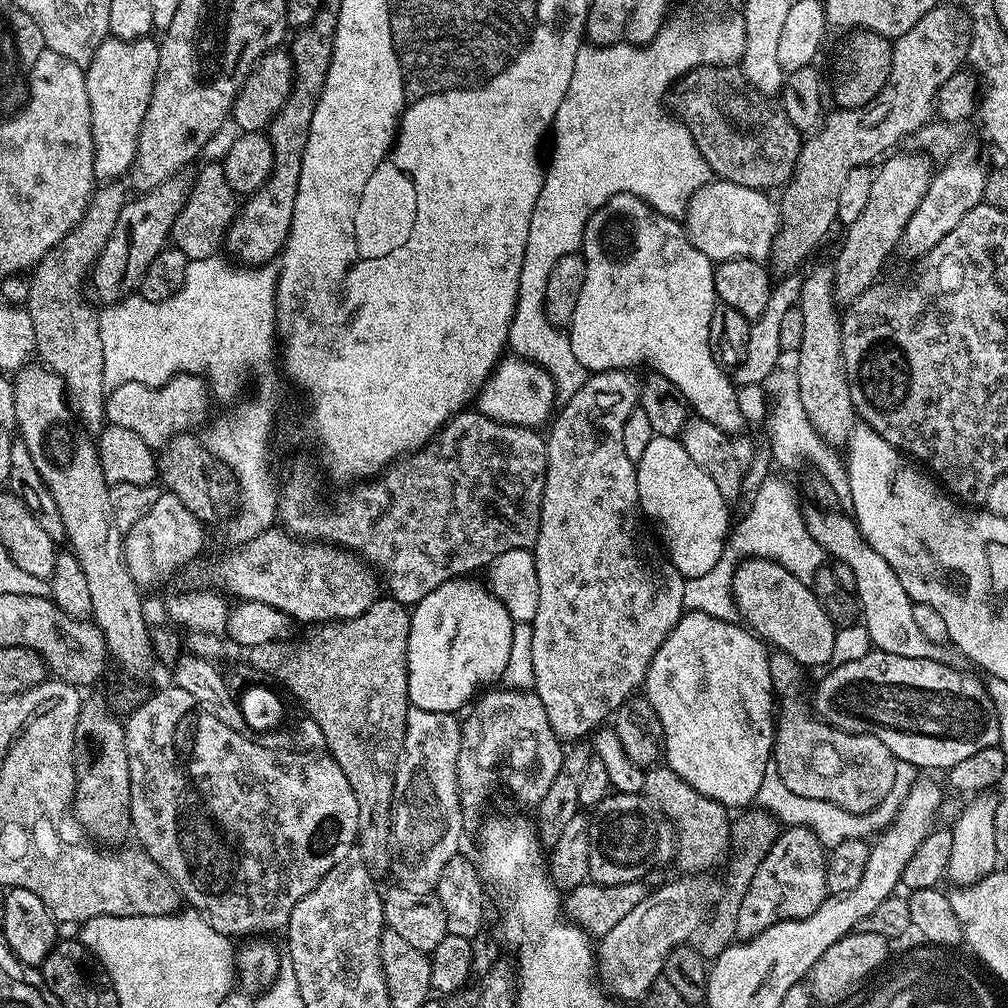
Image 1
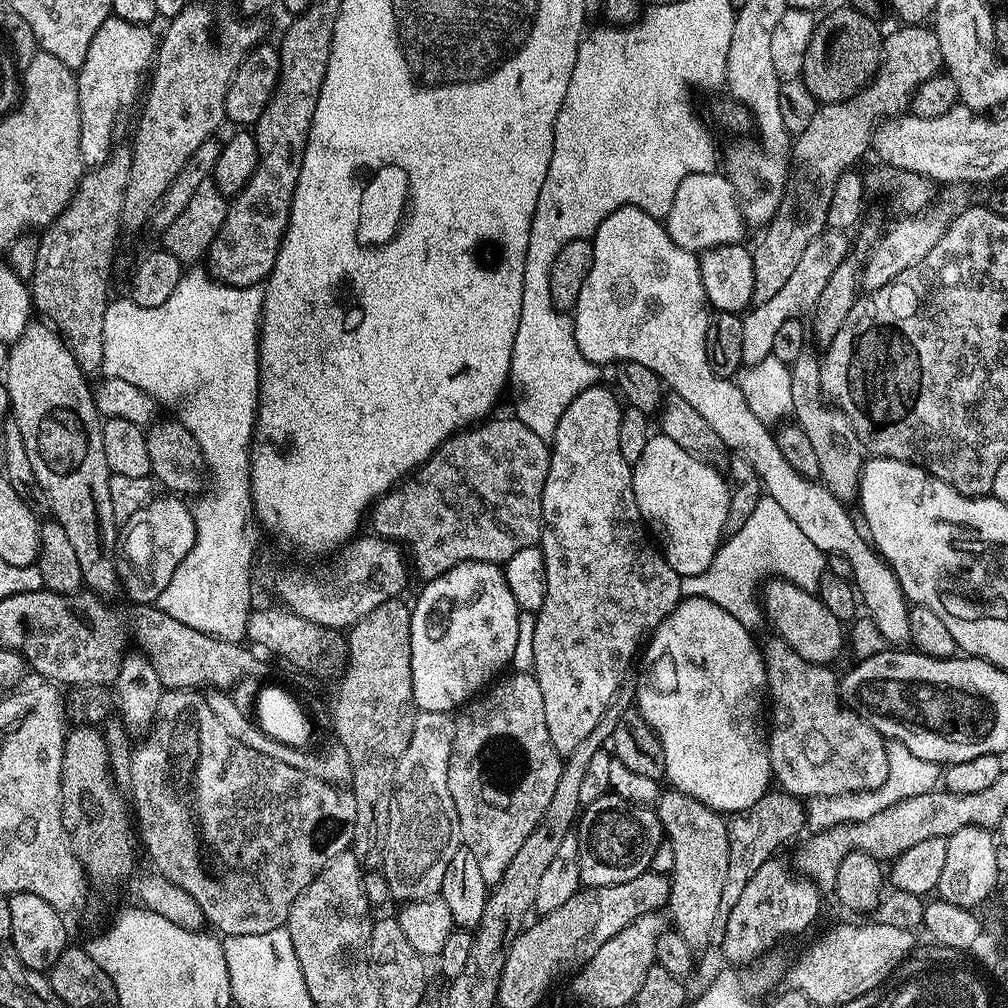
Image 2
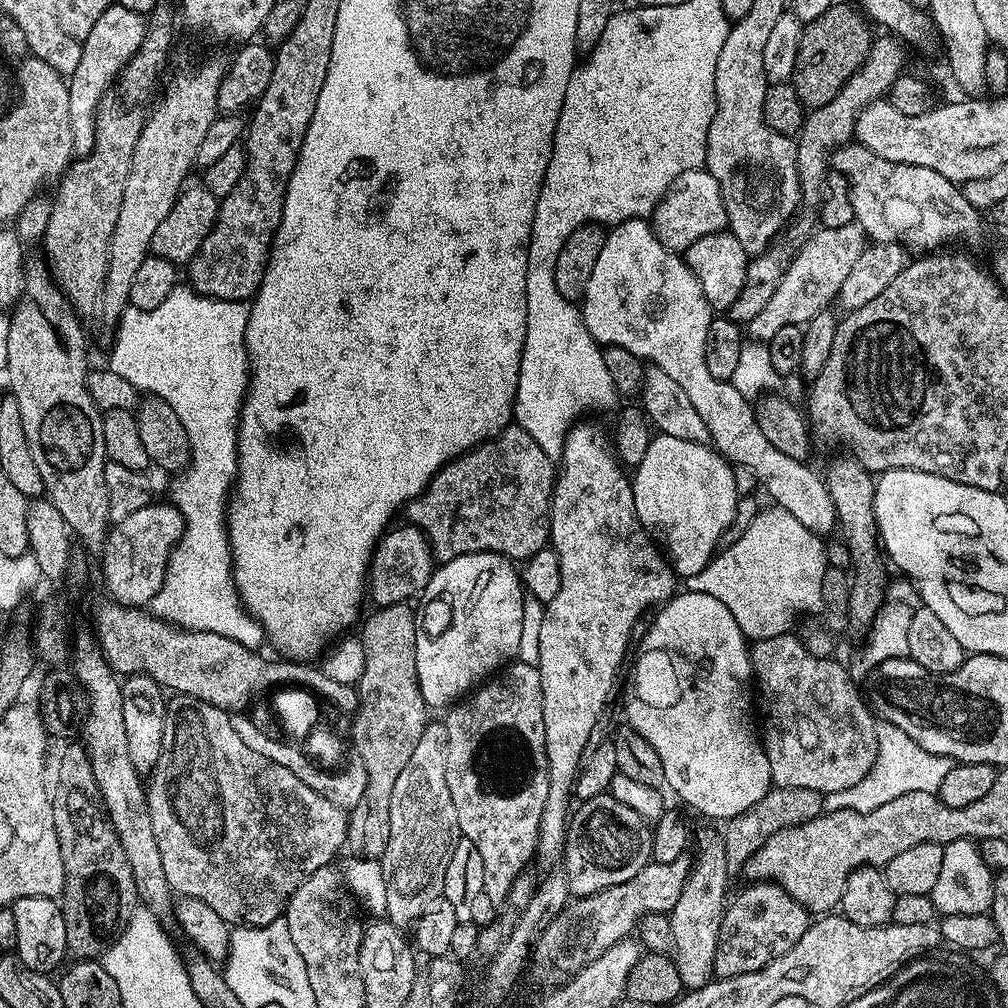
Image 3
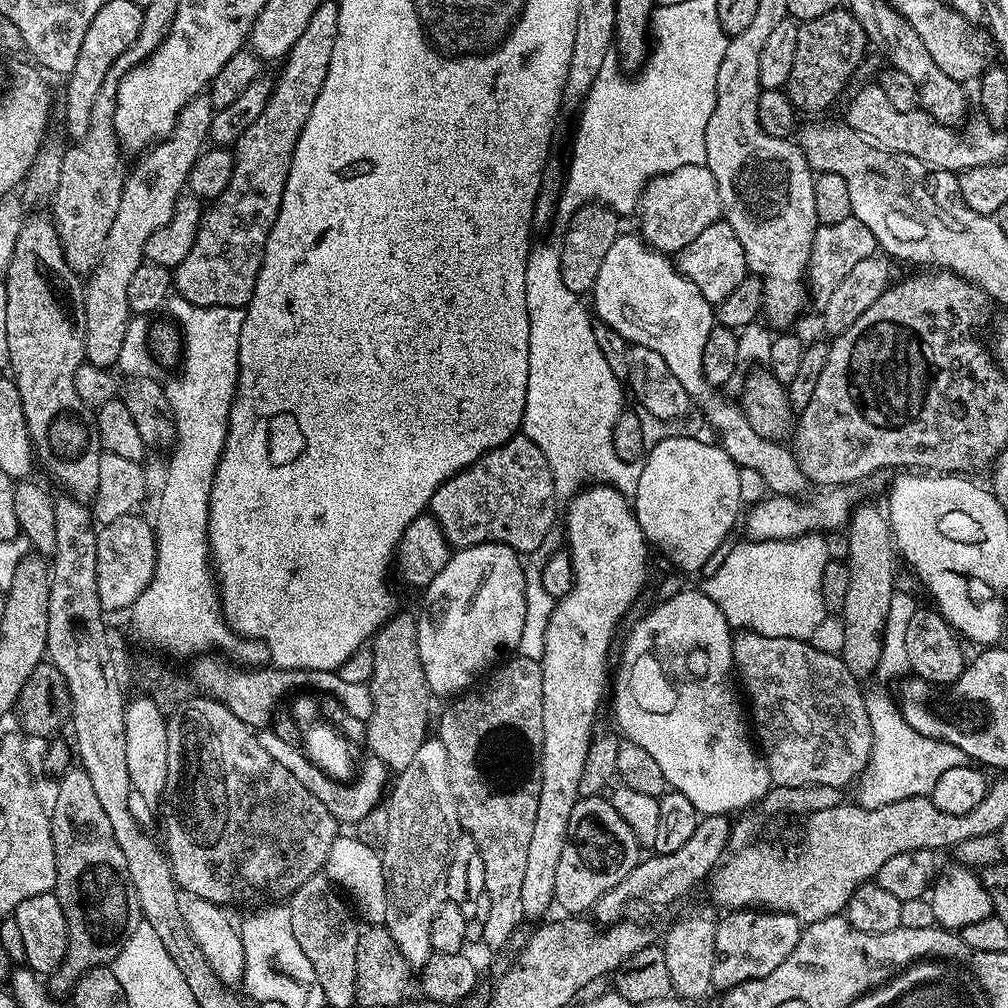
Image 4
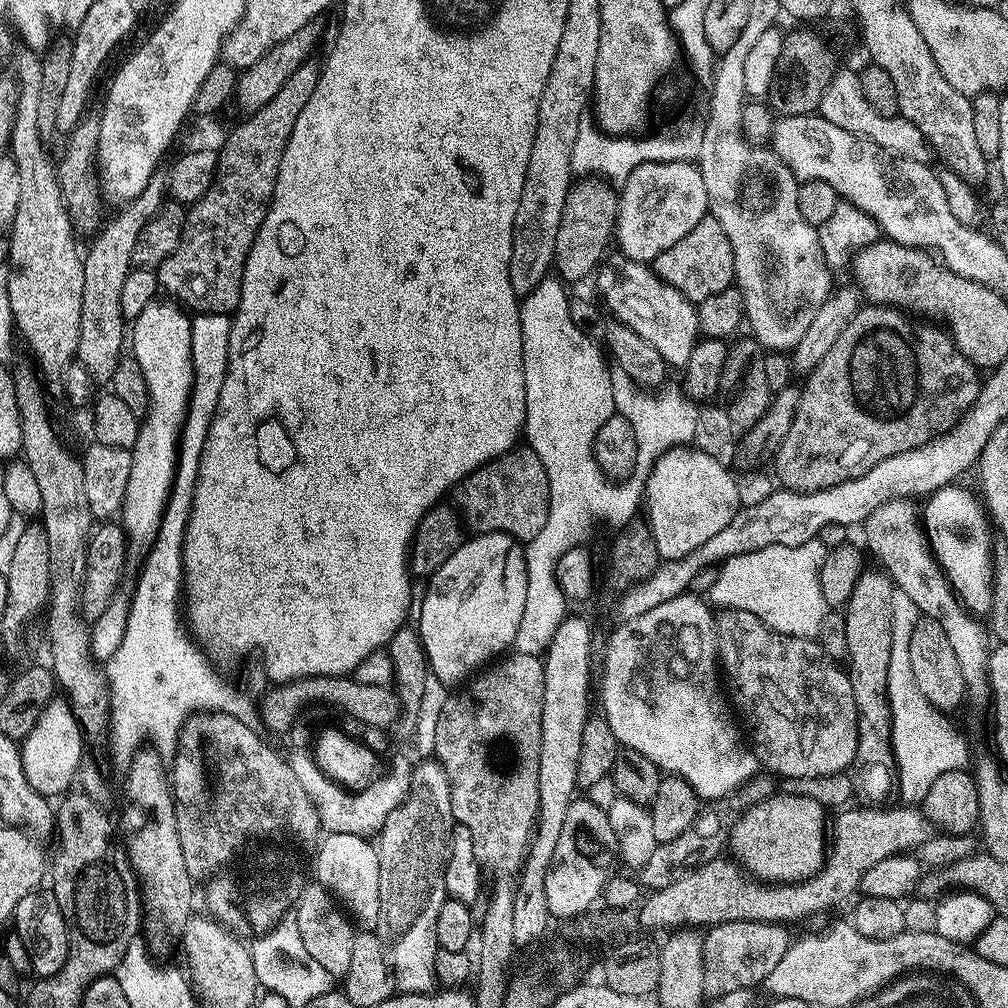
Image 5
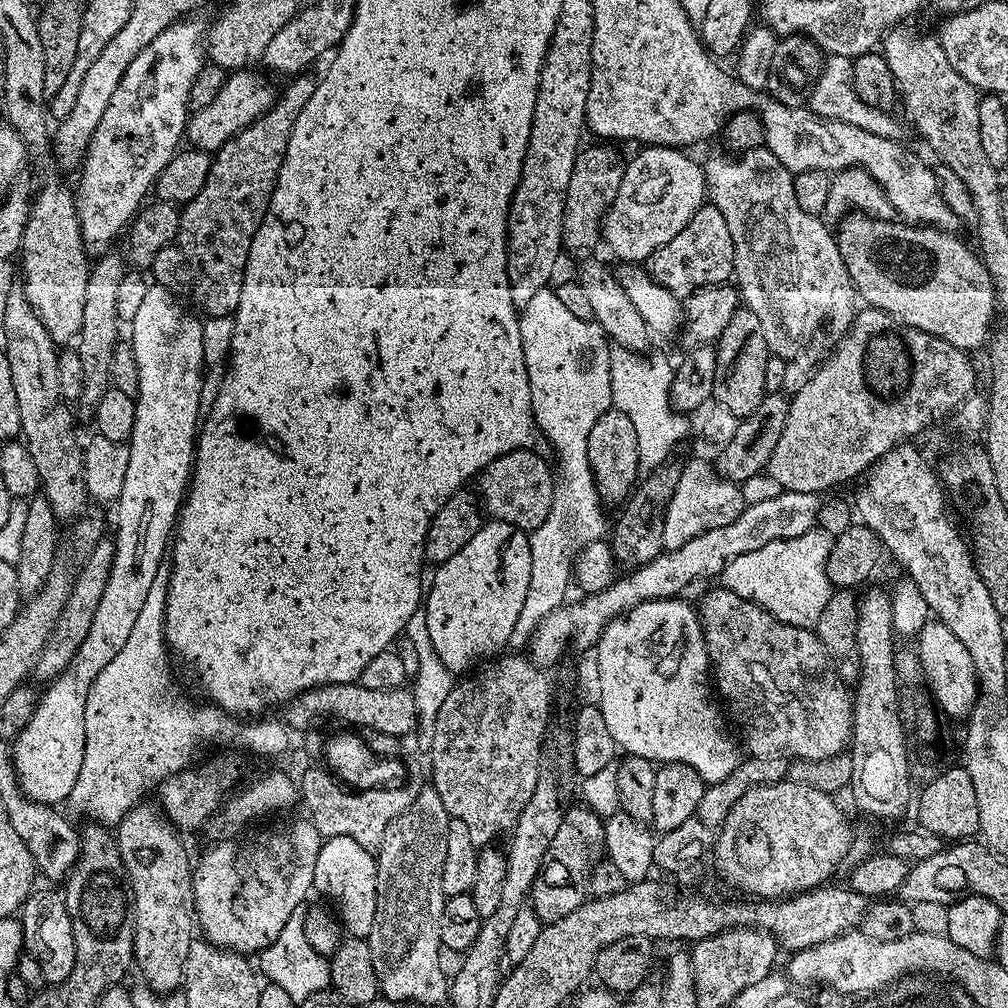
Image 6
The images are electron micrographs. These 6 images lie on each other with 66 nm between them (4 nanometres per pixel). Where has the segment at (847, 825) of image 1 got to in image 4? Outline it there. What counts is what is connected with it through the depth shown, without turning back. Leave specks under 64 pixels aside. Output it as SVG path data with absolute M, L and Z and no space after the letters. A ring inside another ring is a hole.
M873 703L871 718L871 758L856 780L856 802L866 809L877 809L903 798L931 795L935 783L947 770L971 764L968 755L956 746L919 734L902 718L897 707Z

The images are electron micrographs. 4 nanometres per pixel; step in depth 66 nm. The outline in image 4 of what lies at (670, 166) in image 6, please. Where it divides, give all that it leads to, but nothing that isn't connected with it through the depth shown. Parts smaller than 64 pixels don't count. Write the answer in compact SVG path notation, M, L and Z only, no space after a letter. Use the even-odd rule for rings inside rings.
M704 164L682 166L673 172L656 176L644 187L638 205L640 229L638 235L650 248L665 254L675 254L682 246L690 246L706 226L721 219L716 183Z

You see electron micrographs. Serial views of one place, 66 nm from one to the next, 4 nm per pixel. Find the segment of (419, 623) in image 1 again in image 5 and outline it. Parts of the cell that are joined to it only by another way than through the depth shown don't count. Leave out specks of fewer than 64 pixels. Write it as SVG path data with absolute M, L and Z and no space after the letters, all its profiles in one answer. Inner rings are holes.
M482 532L465 539L460 548L454 550L454 554L450 554L450 558L446 558L446 562L442 562L440 569L427 581L428 589L424 592L424 601L422 601L421 604L419 601L418 604L418 612L420 608L420 624L418 623L418 631L420 641L424 647L424 653L428 659L431 675L439 680L441 684L445 686L451 686L451 684L454 684L452 686L463 685L469 677L479 673L485 665L495 661L497 657L507 653L509 649L515 645L518 626L522 622L522 610L526 610L526 598L528 597L528 562L529 557L526 555L525 545L521 543L521 541L515 540L508 532Z

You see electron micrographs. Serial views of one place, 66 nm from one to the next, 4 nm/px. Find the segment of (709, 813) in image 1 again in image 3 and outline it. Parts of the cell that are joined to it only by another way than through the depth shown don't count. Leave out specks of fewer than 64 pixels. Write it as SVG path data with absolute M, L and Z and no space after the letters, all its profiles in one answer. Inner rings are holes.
M704 828L700 833L695 833L694 836L694 848L696 844L696 860L691 861L690 871L688 877L686 878L686 886L682 886L682 894L678 894L678 902L674 902L674 906L672 907L672 911L667 913L668 920L670 922L670 930L673 931L673 946L672 952L674 953L674 959L676 962L676 969L678 970L678 978L682 978L682 982L684 983L685 989L691 990L693 988L701 988L702 986L706 986L711 980L714 978L714 973L716 967L714 966L714 954L718 950L718 930L722 926L722 918L724 917L724 909L726 907L726 899L724 900L724 895L728 892L728 879L730 879L730 873L727 868L727 860L726 860L726 846L724 845L723 835L719 831L712 828Z

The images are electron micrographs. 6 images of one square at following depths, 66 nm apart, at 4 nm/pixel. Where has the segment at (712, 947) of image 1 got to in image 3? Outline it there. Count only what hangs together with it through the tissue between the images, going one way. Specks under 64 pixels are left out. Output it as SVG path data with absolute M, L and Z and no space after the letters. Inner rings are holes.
M772 787L768 792L754 802L749 809L742 811L728 820L722 830L726 846L726 860L729 873L739 873L746 861L761 849L778 830L790 826L801 825L812 821L824 811L824 794L820 791L803 789L802 787ZM725 828L725 829L724 829Z

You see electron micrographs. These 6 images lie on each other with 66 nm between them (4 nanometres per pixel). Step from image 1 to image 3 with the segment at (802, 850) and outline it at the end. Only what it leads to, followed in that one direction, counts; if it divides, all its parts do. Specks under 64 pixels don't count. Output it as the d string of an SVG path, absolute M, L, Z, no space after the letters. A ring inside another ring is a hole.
M752 882L747 886L749 888L742 889L737 894L736 901L733 904L731 901L724 909L722 926L718 930L718 950L714 954L715 975L719 978L734 978L738 974L750 974L754 970L762 970L770 962L786 954L786 950L790 950L790 946L794 946L794 942L798 942L798 938L806 934L810 923L808 909L801 906L794 898L790 898L790 894L786 894L786 890L782 890L780 884Z

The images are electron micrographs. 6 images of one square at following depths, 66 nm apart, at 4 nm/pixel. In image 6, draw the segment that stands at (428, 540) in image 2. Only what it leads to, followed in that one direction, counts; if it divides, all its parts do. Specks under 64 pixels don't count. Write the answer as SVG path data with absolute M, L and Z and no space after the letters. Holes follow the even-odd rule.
M519 448L490 462L480 473L478 483L483 511L493 520L505 520L523 529L546 522L556 493L553 465L547 464L536 450L526 448Z

